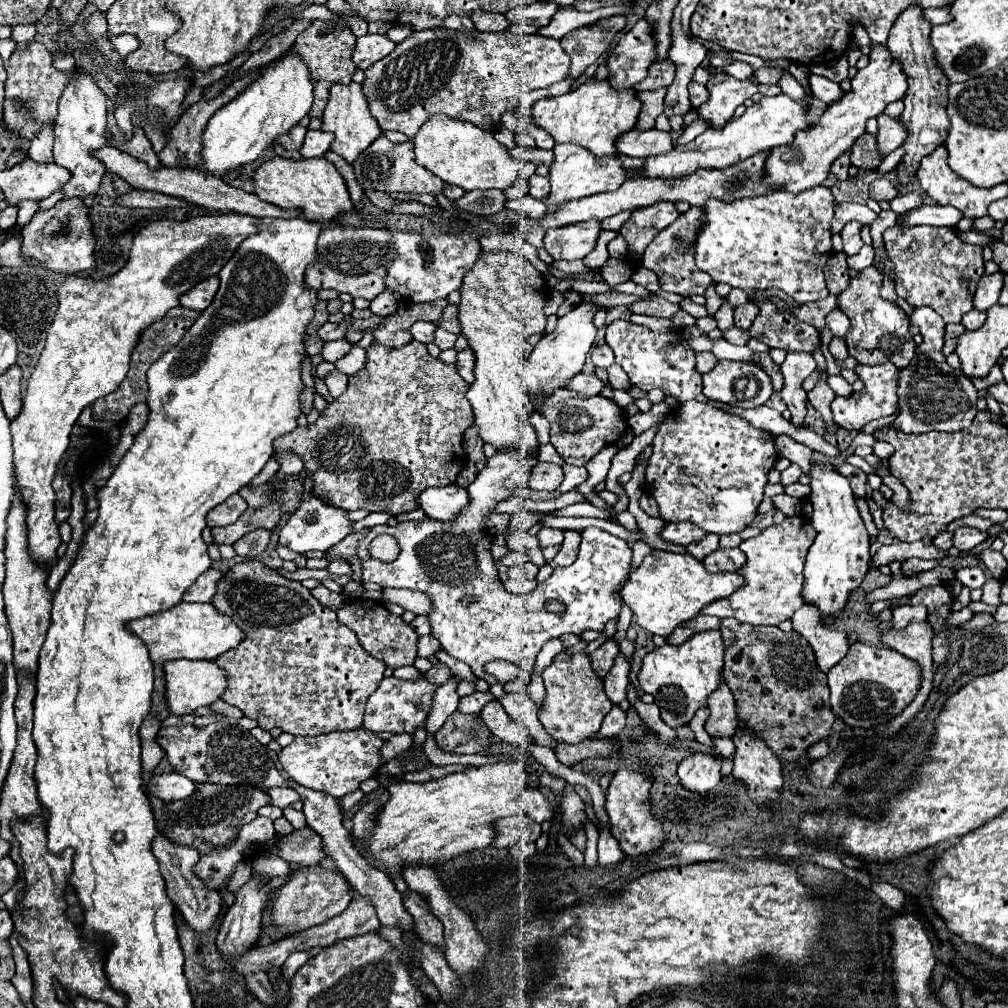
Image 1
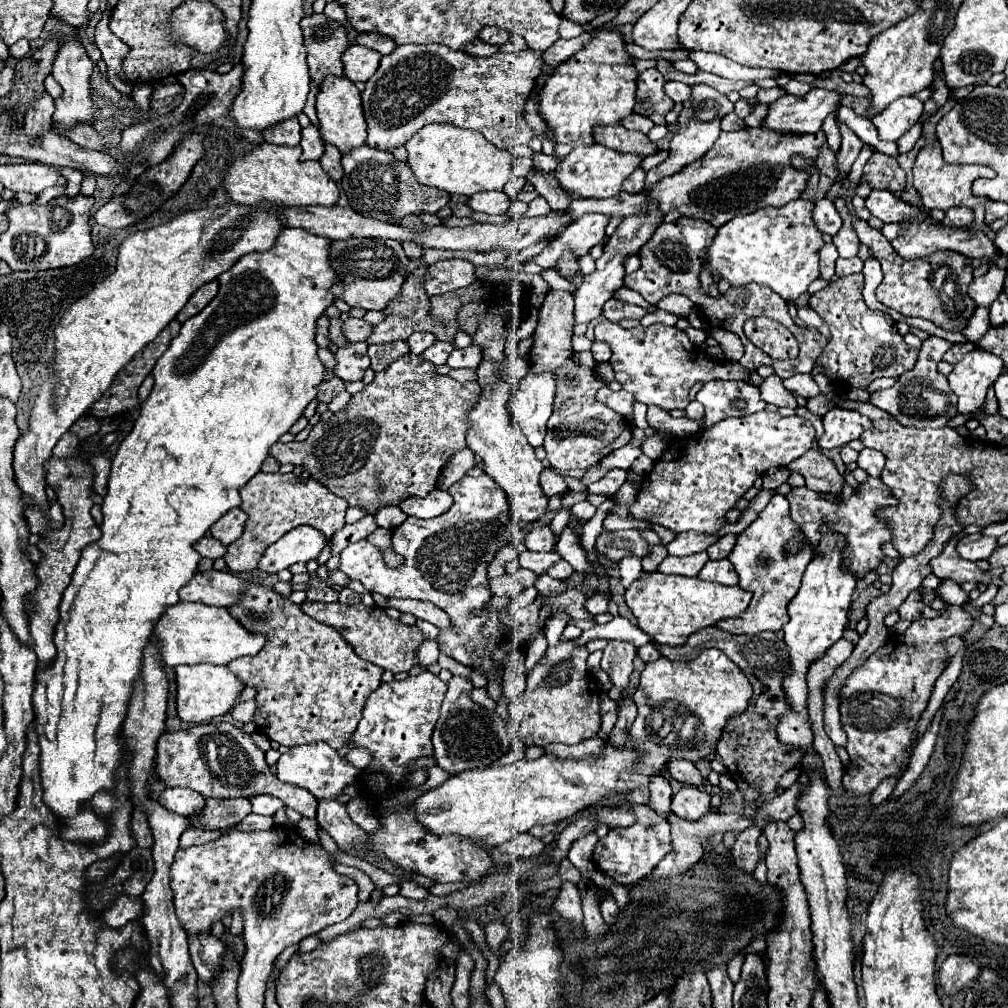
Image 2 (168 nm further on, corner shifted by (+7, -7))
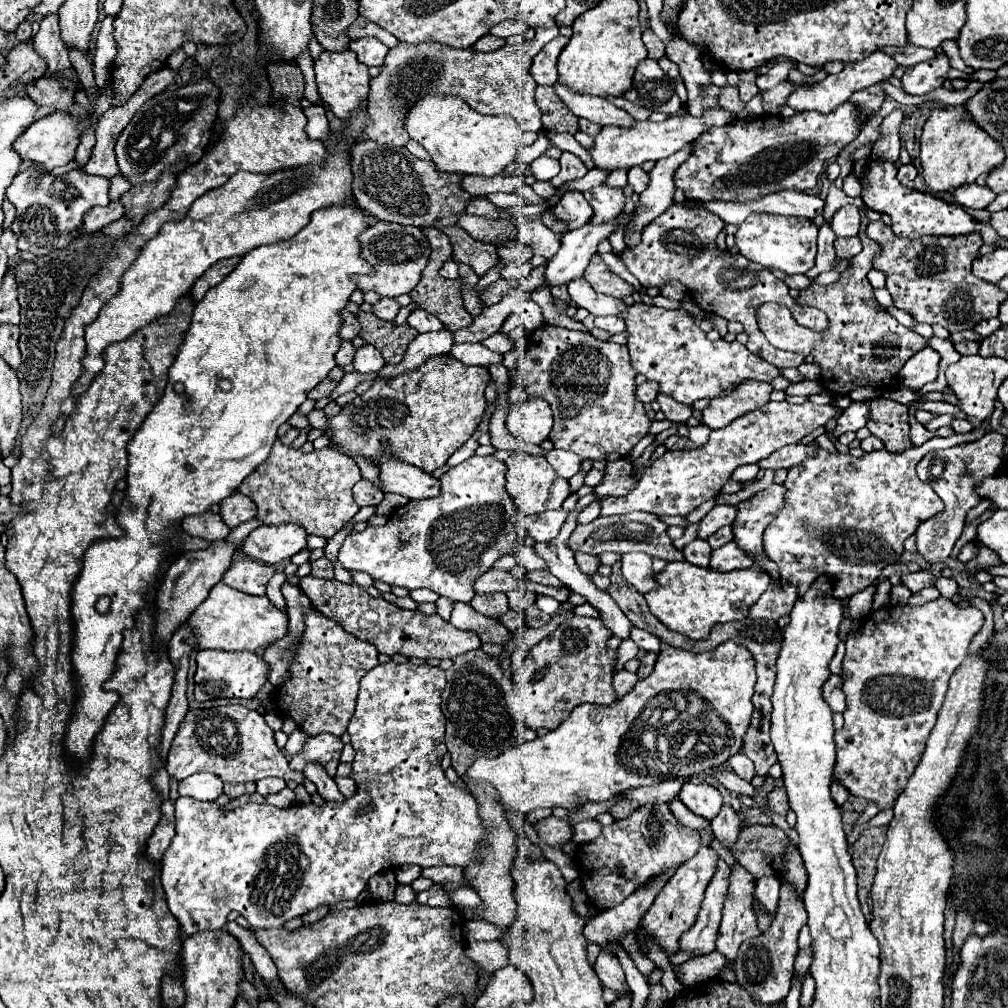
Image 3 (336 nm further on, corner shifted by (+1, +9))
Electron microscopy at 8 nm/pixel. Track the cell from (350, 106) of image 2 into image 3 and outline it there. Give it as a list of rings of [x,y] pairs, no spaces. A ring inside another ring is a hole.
[[[350,48],[344,52],[324,50],[314,60],[314,72],[316,72],[316,84],[318,84],[320,98],[332,108],[332,112],[340,120],[348,120],[350,112],[356,110],[364,102],[364,98],[368,98],[368,90],[370,90],[368,68],[356,60],[356,54]]]

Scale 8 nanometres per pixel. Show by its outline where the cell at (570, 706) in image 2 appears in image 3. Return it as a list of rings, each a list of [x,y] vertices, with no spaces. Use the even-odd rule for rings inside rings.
[[[574,616],[562,622],[548,638],[530,650],[524,668],[514,674],[512,716],[532,730],[554,730],[578,704],[612,704],[616,700],[616,692],[612,688],[612,678],[616,674],[616,650],[608,646],[610,636],[612,632],[604,628],[600,618]]]

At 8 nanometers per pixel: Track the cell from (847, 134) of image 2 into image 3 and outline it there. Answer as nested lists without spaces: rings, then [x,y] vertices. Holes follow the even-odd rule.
[[[874,84],[874,86],[868,86],[864,90],[858,90],[852,94],[852,100],[854,104],[860,104],[860,108],[864,108],[864,112],[876,112],[880,110],[882,102],[884,102],[884,88],[880,84]]]

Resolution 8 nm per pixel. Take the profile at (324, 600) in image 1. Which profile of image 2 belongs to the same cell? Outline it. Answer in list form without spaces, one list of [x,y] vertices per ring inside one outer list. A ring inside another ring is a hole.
[[[312,578],[312,586],[306,590],[306,602],[338,602],[338,592],[318,578]]]

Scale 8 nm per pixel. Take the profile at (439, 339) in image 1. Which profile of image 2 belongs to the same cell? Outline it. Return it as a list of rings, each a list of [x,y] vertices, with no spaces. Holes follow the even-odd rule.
[[[436,340],[430,348],[426,348],[426,352],[424,352],[422,356],[424,356],[426,360],[430,360],[432,364],[444,364],[452,350],[454,350],[454,346],[452,346],[450,342],[440,342],[440,340]]]

